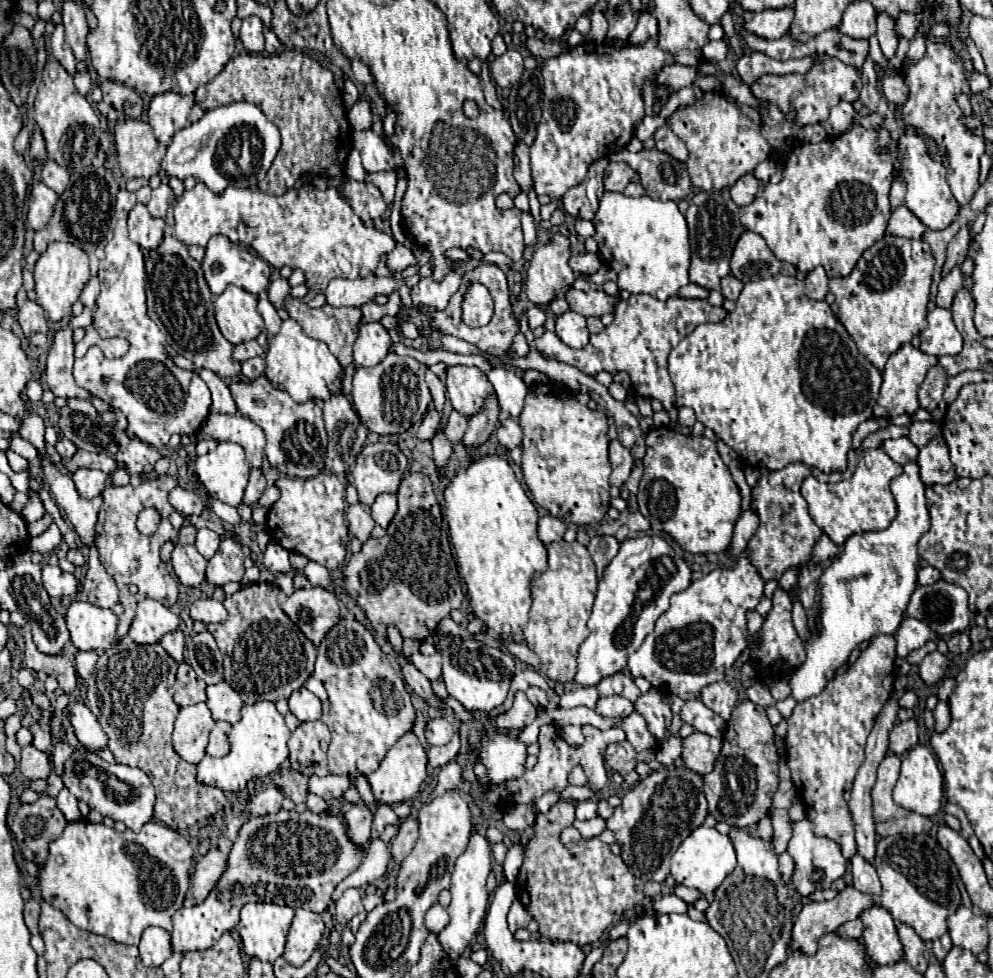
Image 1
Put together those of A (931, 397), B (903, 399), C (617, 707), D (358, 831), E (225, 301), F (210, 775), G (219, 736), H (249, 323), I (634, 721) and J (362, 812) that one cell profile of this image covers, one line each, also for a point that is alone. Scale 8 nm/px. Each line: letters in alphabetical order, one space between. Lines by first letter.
A
B
C
D J
E H
F
G
I

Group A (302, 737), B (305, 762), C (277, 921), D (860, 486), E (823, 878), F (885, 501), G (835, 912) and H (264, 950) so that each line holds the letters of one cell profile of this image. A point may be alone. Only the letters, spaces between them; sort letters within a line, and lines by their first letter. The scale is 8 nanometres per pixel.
A B
C H
D F
E
G

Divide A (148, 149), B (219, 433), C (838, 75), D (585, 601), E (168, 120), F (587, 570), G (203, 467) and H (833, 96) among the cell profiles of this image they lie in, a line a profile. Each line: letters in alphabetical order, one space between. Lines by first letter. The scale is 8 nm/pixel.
A
B
C H
D F
E
G

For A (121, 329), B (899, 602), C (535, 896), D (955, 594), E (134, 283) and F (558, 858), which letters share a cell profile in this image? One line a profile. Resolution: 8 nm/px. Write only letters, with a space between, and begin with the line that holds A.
A E
B
C F
D

